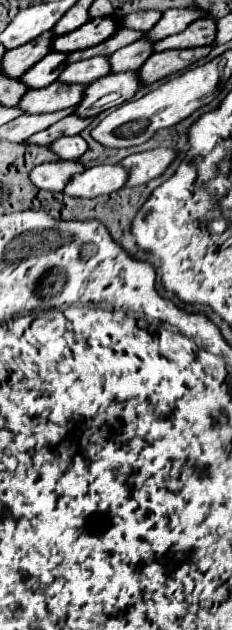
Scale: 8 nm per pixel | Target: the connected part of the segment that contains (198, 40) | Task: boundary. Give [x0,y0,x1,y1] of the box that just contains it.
[154,18,216,52]

